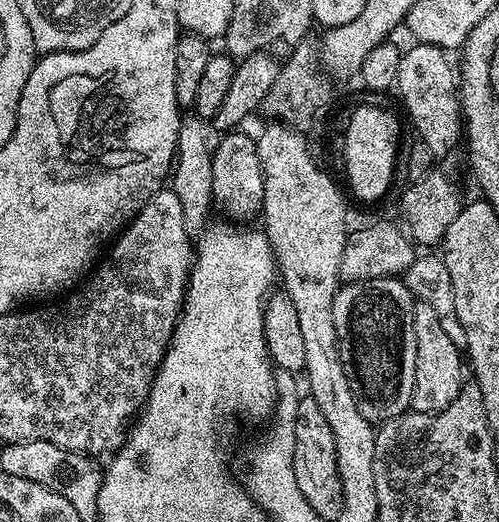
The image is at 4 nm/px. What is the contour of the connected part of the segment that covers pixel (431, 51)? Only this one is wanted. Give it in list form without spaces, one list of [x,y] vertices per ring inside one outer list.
[[[417,42],[401,55],[398,66],[398,76],[395,90],[401,93],[405,106],[409,109],[409,118],[417,129],[416,137],[427,144],[429,151],[435,156],[449,154],[457,145],[463,142],[463,115],[461,113],[461,99],[459,97],[459,82],[455,77],[455,66],[449,63],[450,55],[440,46],[432,46],[426,42]]]

